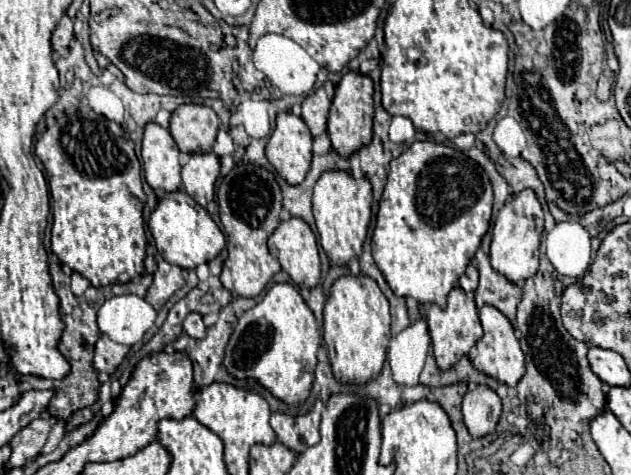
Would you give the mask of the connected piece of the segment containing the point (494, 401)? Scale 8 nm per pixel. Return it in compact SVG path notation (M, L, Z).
M478 384L464 394L462 414L464 414L464 424L468 426L472 436L478 438L490 434L500 418L500 412L502 412L502 402L498 394L486 384Z

